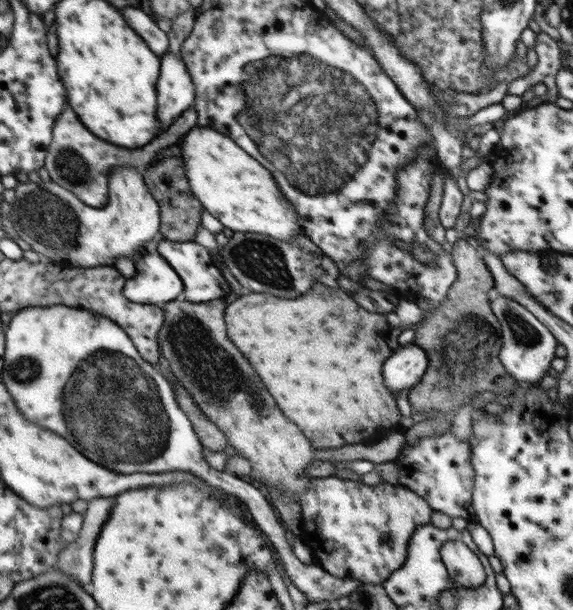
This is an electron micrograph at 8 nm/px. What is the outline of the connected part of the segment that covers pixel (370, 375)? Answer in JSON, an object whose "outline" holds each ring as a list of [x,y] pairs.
{"outline":[[[314,283],[308,294],[296,300],[282,300],[270,294],[246,294],[232,300],[226,308],[226,326],[230,340],[250,360],[282,414],[296,422],[304,436],[312,440],[314,448],[344,451],[347,446],[359,445],[376,432],[394,430],[400,424],[397,396],[384,386],[382,372],[378,370],[392,354],[386,344],[386,338],[392,334],[392,326],[382,314],[361,308],[344,289]]]}

